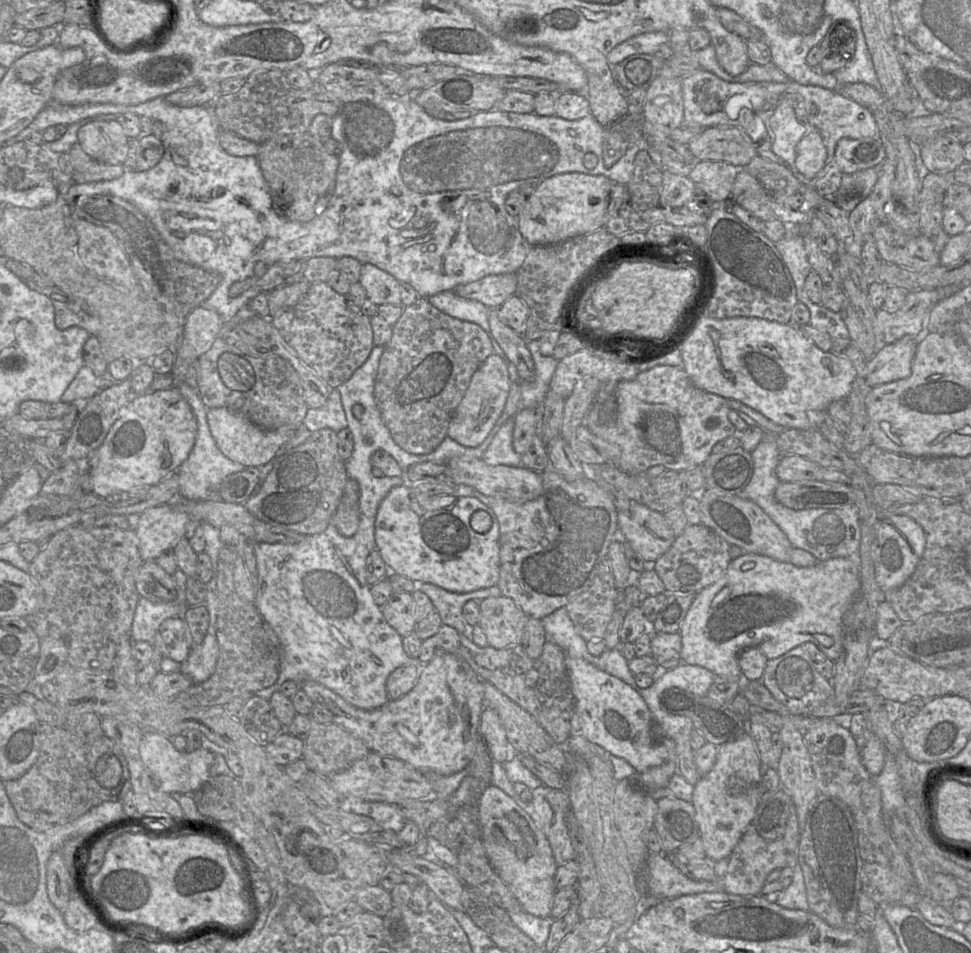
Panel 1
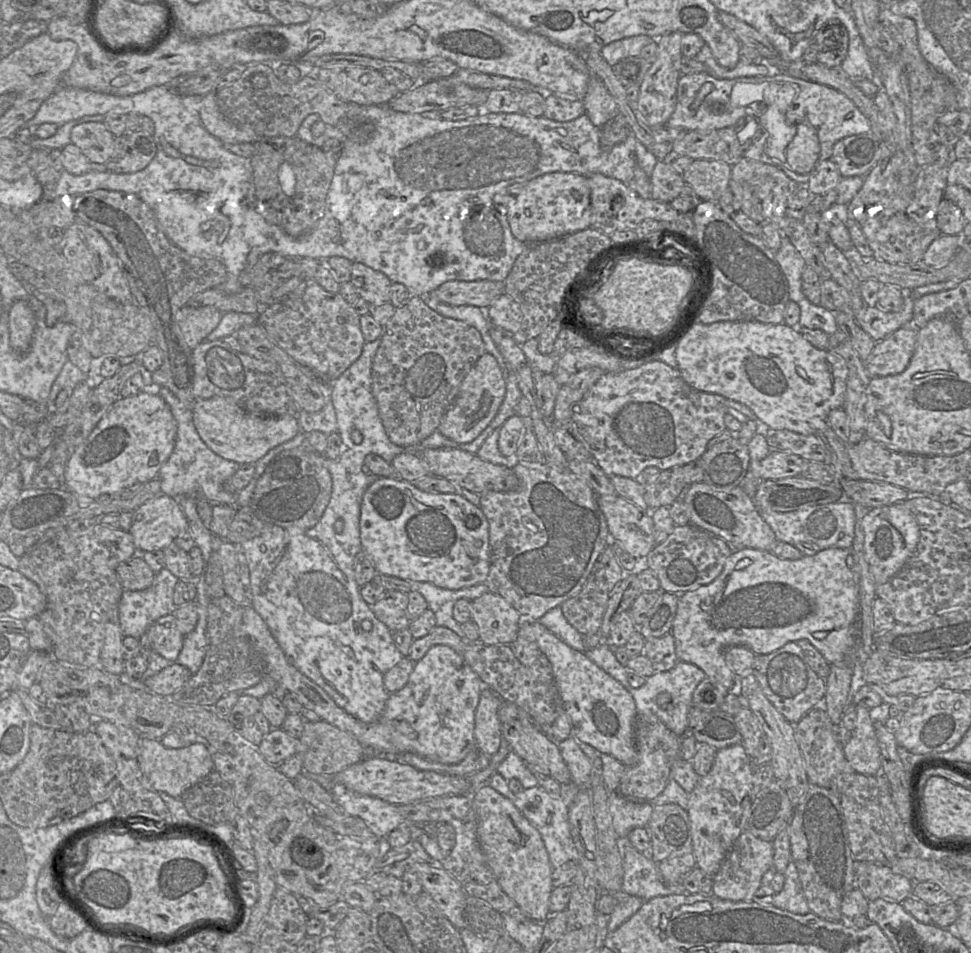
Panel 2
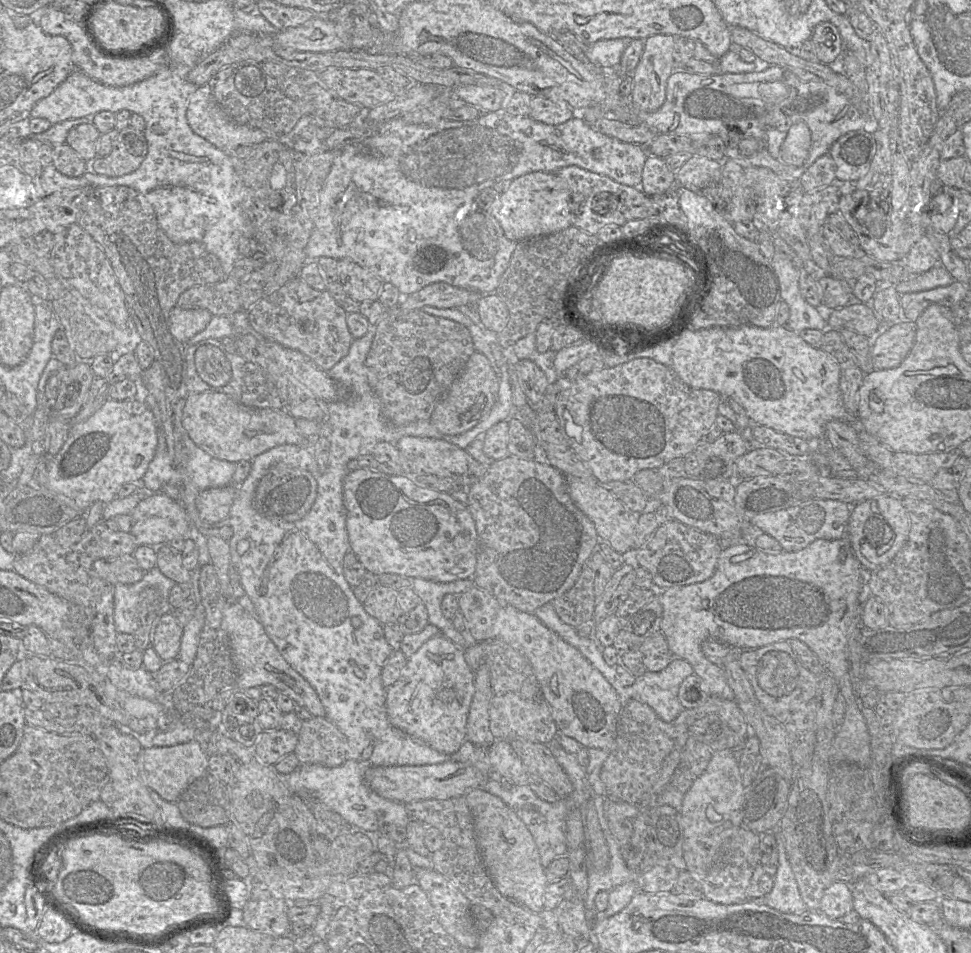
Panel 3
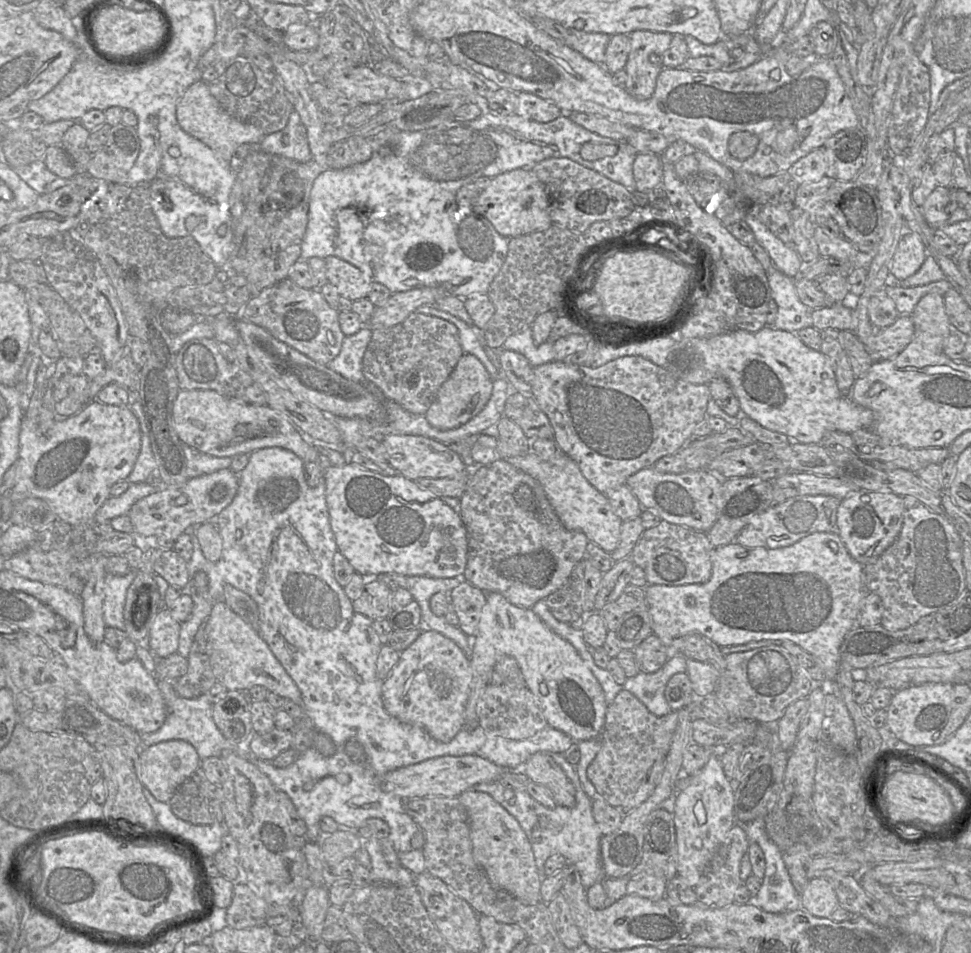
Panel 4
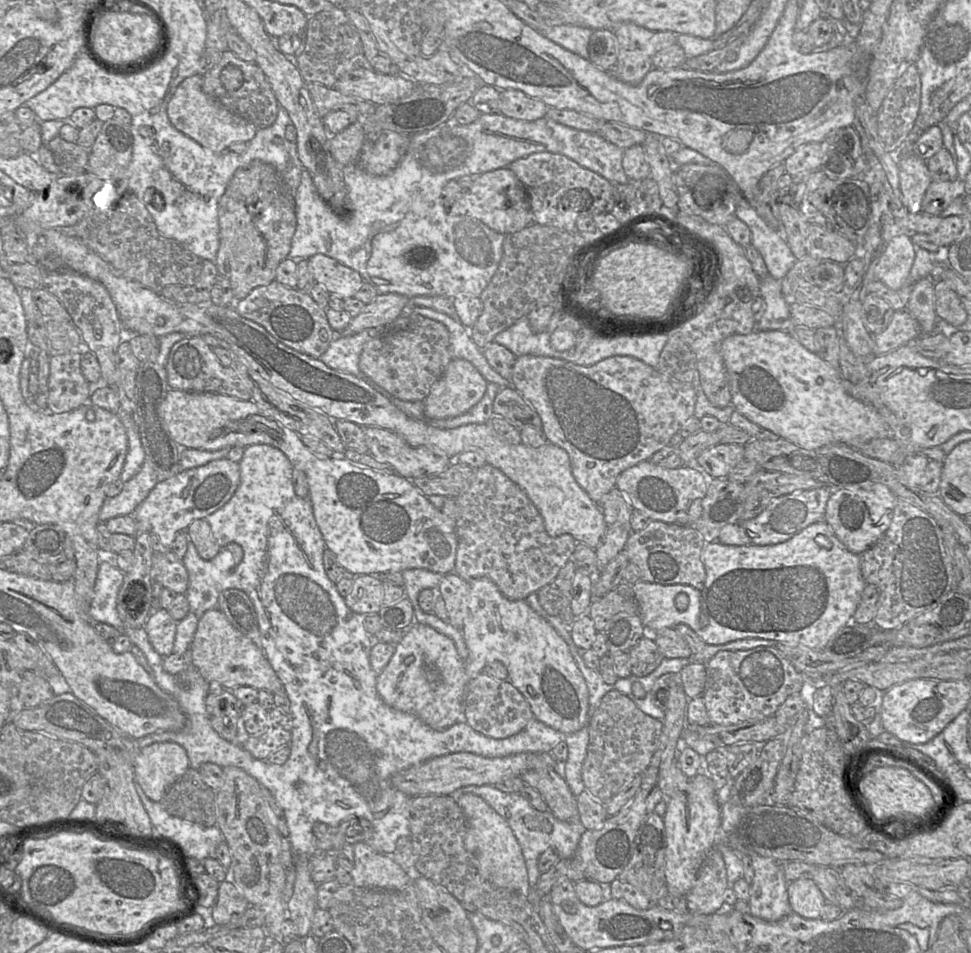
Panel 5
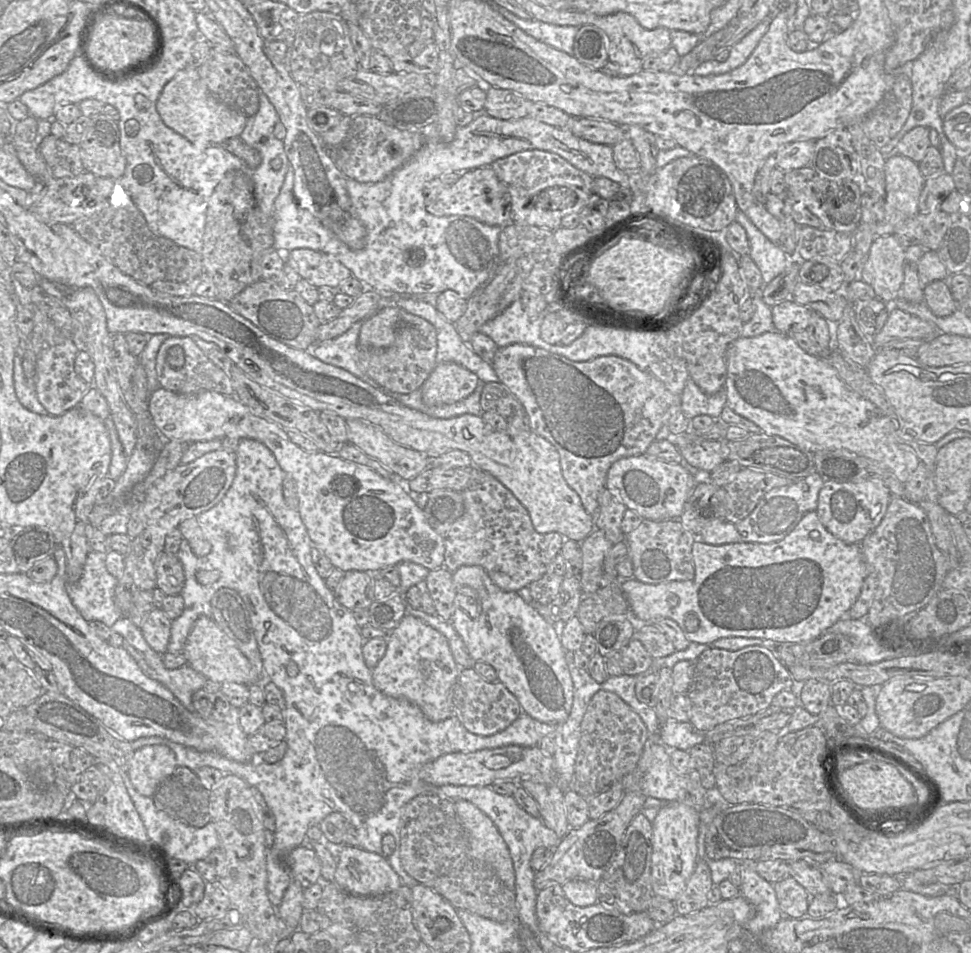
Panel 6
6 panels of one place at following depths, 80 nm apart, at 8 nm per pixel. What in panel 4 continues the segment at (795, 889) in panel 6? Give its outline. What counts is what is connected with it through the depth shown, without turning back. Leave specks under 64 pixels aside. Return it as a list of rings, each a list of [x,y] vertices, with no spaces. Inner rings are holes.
[[[810,879],[799,896],[802,909],[819,918],[829,918],[839,907],[836,893],[828,879]]]

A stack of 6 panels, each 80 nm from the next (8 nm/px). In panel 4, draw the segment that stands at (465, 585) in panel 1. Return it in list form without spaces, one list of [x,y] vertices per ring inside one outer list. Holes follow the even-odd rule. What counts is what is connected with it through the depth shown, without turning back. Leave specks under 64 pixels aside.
[[[351,462],[329,465],[324,473],[330,525],[338,551],[355,571],[370,578],[383,573],[435,578],[462,577],[467,564],[467,530],[460,513],[441,497],[400,474],[385,476]]]

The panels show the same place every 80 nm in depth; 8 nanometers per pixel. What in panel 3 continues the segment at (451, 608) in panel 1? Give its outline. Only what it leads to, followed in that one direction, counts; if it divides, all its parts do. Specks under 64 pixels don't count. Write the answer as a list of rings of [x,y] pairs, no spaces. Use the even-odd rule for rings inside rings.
[[[421,578],[412,580],[412,589],[420,597],[428,611],[429,624],[436,626],[441,634],[455,643],[459,648],[468,647],[468,643],[441,611],[441,602],[447,594],[461,594],[474,587],[472,579],[457,580],[452,582],[435,582]]]

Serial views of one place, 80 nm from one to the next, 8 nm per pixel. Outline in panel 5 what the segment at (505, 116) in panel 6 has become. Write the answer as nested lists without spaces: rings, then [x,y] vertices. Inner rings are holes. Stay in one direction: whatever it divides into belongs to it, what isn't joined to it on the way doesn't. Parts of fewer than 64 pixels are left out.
[[[509,89],[501,90],[499,113],[518,120],[534,121],[546,116],[548,106],[525,93]]]

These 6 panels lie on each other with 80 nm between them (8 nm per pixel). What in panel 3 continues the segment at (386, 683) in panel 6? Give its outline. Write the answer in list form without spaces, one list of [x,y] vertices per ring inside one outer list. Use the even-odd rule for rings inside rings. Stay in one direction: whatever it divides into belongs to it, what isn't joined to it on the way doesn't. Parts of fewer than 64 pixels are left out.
[[[436,635],[407,659],[398,680],[386,688],[386,712],[395,727],[441,753],[453,754],[467,740],[467,717],[473,695],[474,672],[467,664],[463,650],[445,636]]]

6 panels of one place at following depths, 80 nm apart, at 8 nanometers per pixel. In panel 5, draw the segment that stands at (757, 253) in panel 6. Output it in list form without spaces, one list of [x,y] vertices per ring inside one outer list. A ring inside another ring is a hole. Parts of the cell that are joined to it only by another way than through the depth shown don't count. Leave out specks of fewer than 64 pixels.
[[[741,191],[734,193],[735,216],[744,222],[751,232],[751,245],[760,253],[768,273],[781,280],[797,261],[783,234],[769,226],[744,198]]]

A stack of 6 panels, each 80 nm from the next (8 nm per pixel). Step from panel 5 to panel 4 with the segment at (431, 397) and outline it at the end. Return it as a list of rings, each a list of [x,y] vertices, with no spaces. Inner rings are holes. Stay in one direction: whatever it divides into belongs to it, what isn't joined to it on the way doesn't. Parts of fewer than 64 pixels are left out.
[[[464,353],[448,379],[439,388],[435,399],[424,414],[427,421],[440,430],[458,428],[475,417],[489,401],[493,379],[483,363],[474,355]]]

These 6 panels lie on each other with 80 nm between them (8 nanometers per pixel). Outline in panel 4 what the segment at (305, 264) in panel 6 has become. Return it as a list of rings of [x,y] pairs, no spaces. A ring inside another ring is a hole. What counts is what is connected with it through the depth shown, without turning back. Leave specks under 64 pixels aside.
[[[336,256],[324,258],[326,280],[335,286],[341,297],[355,301],[367,298],[373,281],[359,268]]]

